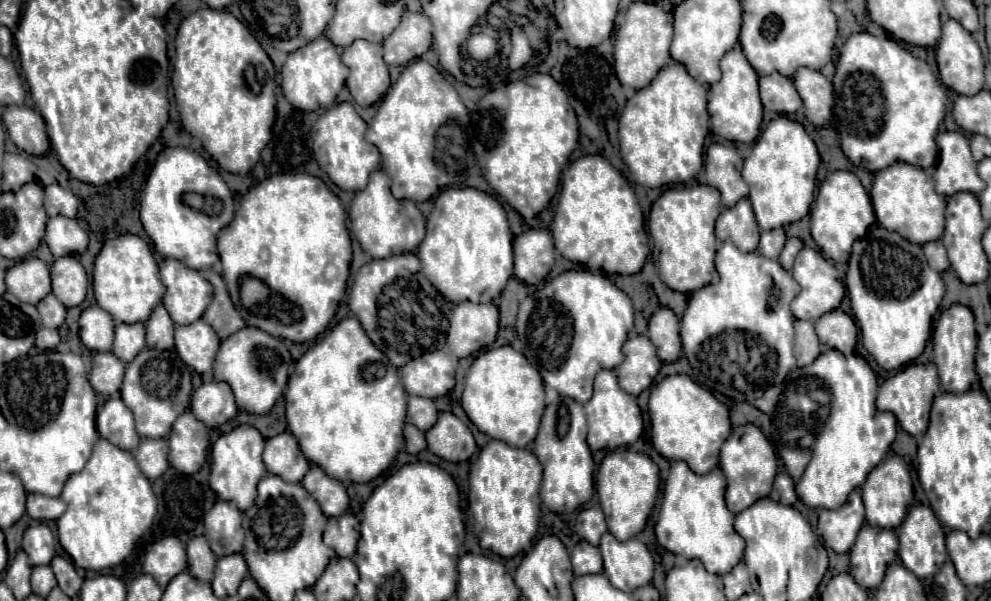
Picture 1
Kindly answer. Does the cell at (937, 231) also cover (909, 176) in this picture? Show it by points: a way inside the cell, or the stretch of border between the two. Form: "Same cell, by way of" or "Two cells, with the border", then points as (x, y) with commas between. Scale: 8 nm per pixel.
Same cell, by way of (905, 203)

